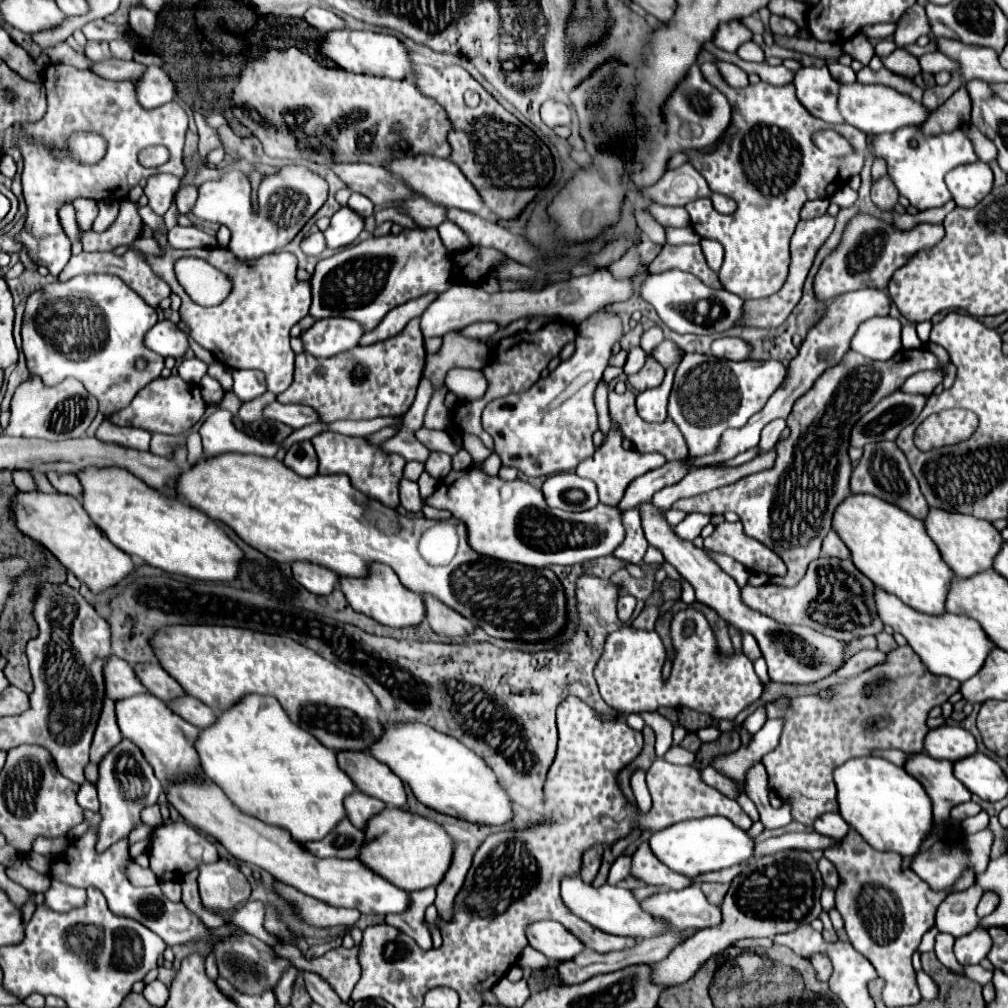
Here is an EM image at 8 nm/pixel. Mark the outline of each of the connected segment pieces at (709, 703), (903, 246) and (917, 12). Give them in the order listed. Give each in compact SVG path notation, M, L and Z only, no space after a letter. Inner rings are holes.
M686 607L674 615L670 623L670 639L676 655L672 659L670 681L664 681L662 667L668 659L668 651L656 631L640 631L626 625L608 635L604 655L594 669L594 677L602 699L612 709L628 715L632 711L658 711L660 707L686 707L696 713L706 713L712 719L734 719L766 691L766 685L756 675L752 661L740 649L734 649L732 655L728 655L718 647L716 633L698 609ZM686 619L696 623L696 631L688 639L682 633Z
M856 215L846 227L840 247L834 251L838 255L826 257L814 279L816 299L830 301L842 293L864 287L882 289L888 285L888 281L892 279L894 271L900 269L900 265L904 265L920 249L934 247L942 237L944 237L944 227L940 223L938 225L920 223L912 231L900 231L870 215Z
M916 3L898 21L894 41L896 41L898 47L904 47L904 45L910 45L910 43L916 43L916 39L920 35L928 35L928 33L930 33L930 21L928 21L926 9Z

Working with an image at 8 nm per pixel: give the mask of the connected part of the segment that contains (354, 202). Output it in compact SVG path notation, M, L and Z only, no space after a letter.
M352 193L350 199L348 199L348 207L358 213L362 219L372 216L374 213L374 204L364 195L358 195L358 193Z

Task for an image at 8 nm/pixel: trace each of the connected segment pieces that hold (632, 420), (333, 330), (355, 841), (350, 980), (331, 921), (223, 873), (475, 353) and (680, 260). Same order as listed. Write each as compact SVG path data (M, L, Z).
M614 389L608 393L608 407L610 407L610 419L614 425L618 425L622 437L632 443L632 449L640 453L660 453L666 457L666 461L678 461L688 457L688 447L684 447L684 437L680 435L680 429L668 419L666 423L646 423L638 413L634 405L634 393L626 391L618 395Z
M332 317L316 321L308 331L302 333L300 339L304 343L306 353L328 359L356 347L362 333L364 331L356 321Z
M342 819L338 827L326 835L322 841L306 843L304 847L316 857L338 857L338 859L358 859L366 843L366 833L356 829L350 819Z
M278 943L273 947L277 956L285 957L293 962L297 969L312 971L320 975L328 985L336 991L336 995L348 1003L350 993L360 977L360 965L358 965L358 947L352 949L332 949L326 955L318 959L307 960L296 946Z
M276 883L276 889L282 897L292 901L300 913L300 917L318 927L328 927L328 925L354 925L360 919L360 911L356 909L338 909L332 905L326 905L314 897L308 897L292 887L286 887L284 883Z
M218 859L198 867L198 887L208 909L232 909L248 901L250 883L234 865Z
M458 331L452 335L444 335L444 345L438 353L426 357L424 377L430 379L432 387L444 385L446 371L454 367L470 367L480 369L488 361L488 347L476 339L466 339Z
M666 245L658 253L658 257L648 265L648 273L664 273L668 269L680 269L696 275L706 285L720 287L716 273L706 265L704 253L700 245Z

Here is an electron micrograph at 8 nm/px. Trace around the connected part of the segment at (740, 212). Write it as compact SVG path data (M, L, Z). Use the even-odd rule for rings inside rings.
M704 63L704 65L700 65L700 69L704 71L704 77L714 87L724 91L724 95L732 103L732 123L730 123L728 131L724 133L724 143L714 153L700 155L696 151L690 151L690 163L702 173L702 177L708 181L710 189L714 193L722 193L722 195L734 199L738 203L738 209L732 215L720 215L712 207L712 201L708 197L690 201L684 209L690 215L692 229L702 239L714 239L724 247L724 263L722 263L722 269L718 271L718 279L720 279L722 287L730 293L736 293L742 299L770 297L784 285L784 279L788 275L788 259L790 259L788 243L790 243L796 223L800 221L802 205L810 199L830 199L852 175L860 173L862 161L864 161L864 151L866 151L866 133L862 133L856 127L846 125L846 123L832 127L832 123L824 123L822 119L808 115L808 111L796 99L792 85L774 87L774 85L760 81L758 85L748 85L746 89L732 89L722 81L714 63ZM820 129L834 129L840 135L844 135L854 145L854 149L856 149L854 155L860 155L860 157L850 155L844 159L832 159L832 157L820 159L810 141L810 135Z

